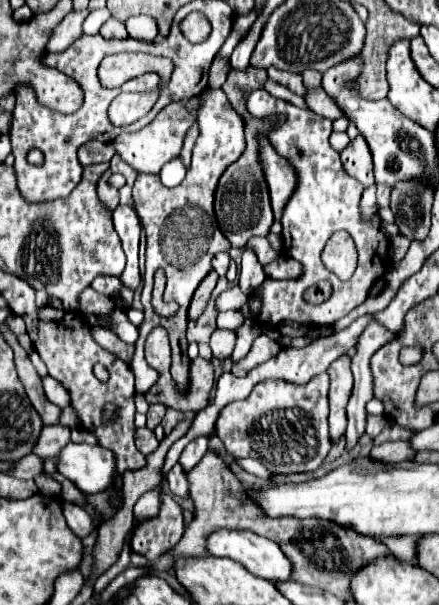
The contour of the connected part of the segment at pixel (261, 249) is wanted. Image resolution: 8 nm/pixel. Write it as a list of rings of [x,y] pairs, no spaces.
[[[252,236],[252,240],[248,240],[246,248],[252,248],[252,250],[256,252],[258,262],[260,262],[262,266],[266,266],[266,264],[270,264],[272,260],[276,260],[276,258],[278,258],[278,252],[274,252],[274,250],[270,248],[268,240],[266,240],[266,238],[262,238],[262,236]]]

